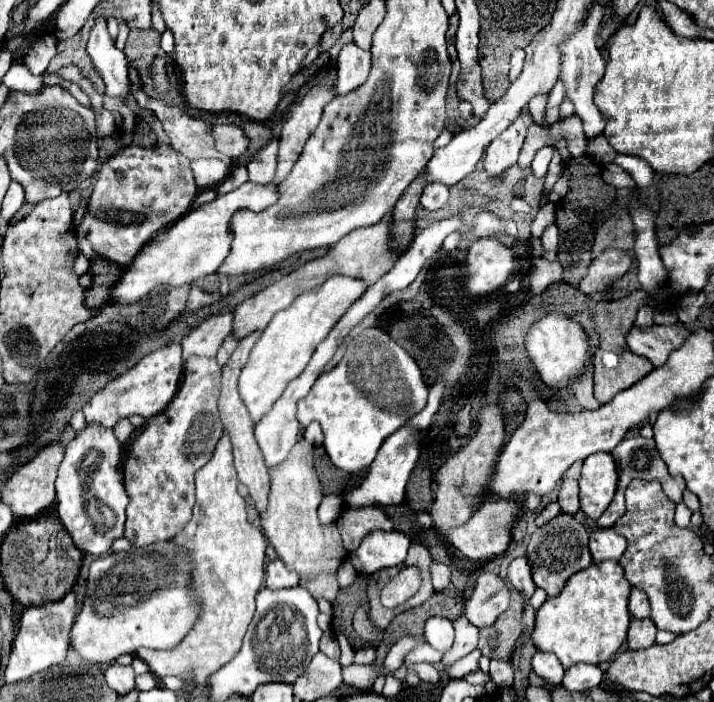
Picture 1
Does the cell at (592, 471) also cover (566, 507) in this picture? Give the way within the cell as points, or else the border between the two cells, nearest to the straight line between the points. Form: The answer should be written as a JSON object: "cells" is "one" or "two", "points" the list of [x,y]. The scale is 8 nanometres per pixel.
{"cells":"two","points":[[580,510],[579,479],[581,476],[582,466],[584,465],[584,460]]}

